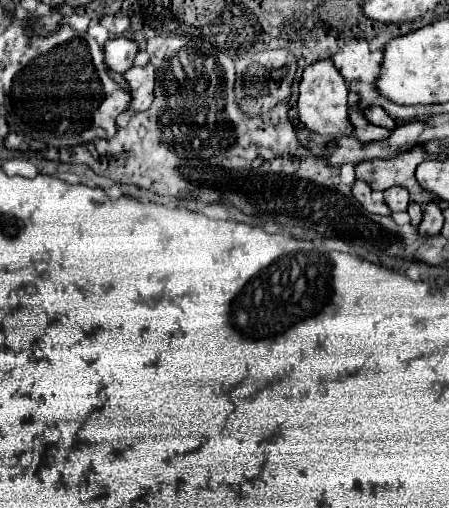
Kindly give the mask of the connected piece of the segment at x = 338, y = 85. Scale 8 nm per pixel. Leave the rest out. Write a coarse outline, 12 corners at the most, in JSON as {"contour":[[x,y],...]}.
{"contour":[[331,59],[299,83],[299,119],[327,137],[353,133],[347,83]]}

